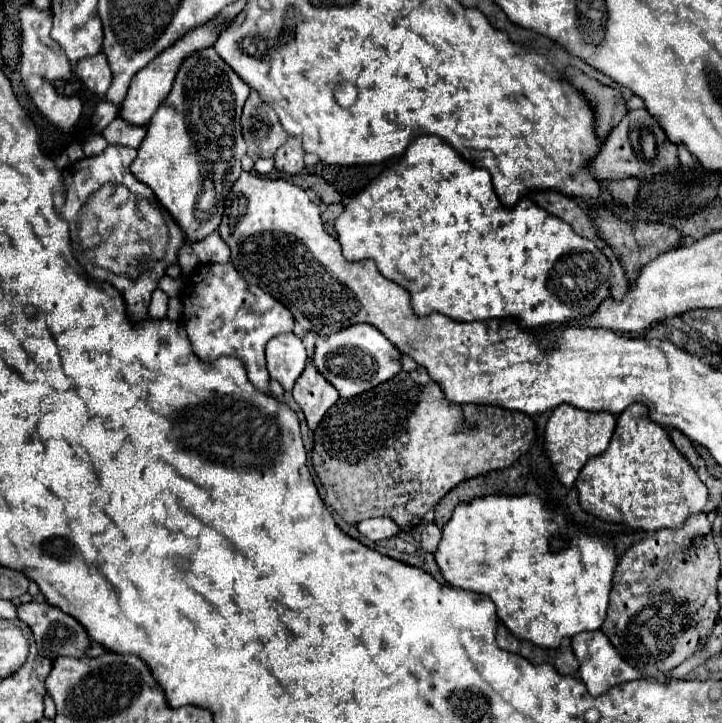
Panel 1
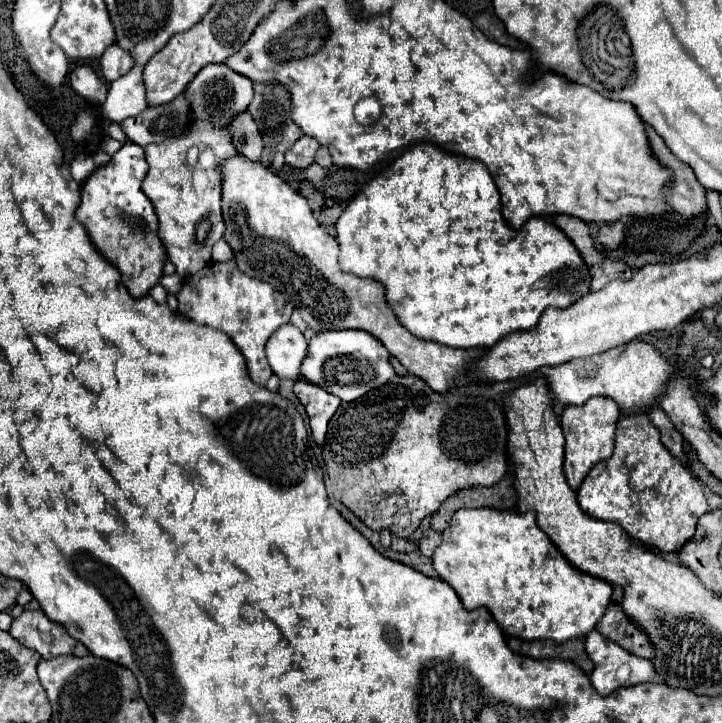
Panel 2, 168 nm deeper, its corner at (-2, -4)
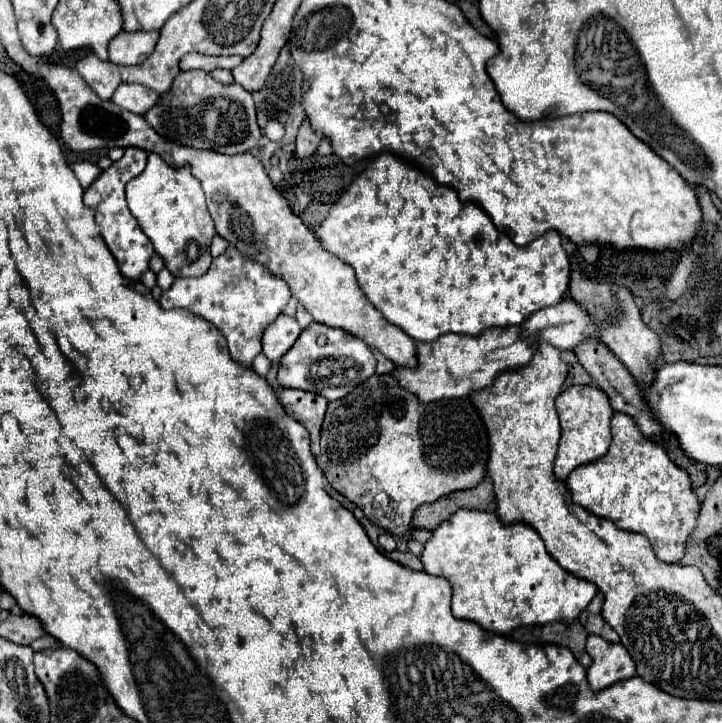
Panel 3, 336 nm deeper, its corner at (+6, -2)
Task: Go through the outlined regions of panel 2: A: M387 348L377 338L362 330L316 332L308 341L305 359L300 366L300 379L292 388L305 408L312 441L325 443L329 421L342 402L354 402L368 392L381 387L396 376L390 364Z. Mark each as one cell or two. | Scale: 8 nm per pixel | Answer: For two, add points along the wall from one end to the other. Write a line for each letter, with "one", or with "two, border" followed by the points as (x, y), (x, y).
A: two, border (300, 379), (319, 385), (341, 400)

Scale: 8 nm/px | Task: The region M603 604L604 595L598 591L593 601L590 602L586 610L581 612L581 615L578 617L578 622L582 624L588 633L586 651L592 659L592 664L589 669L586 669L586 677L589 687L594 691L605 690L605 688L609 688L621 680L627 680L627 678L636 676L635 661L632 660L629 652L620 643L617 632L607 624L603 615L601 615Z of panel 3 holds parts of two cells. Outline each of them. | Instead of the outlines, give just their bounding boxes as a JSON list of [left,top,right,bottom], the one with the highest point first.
[[578,591,620,643],[586,635,636,691]]

